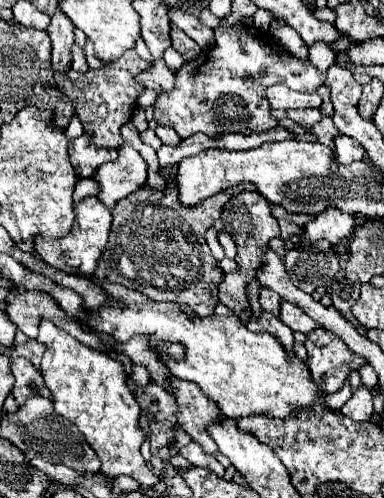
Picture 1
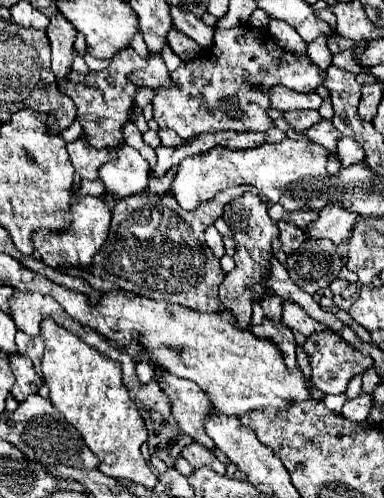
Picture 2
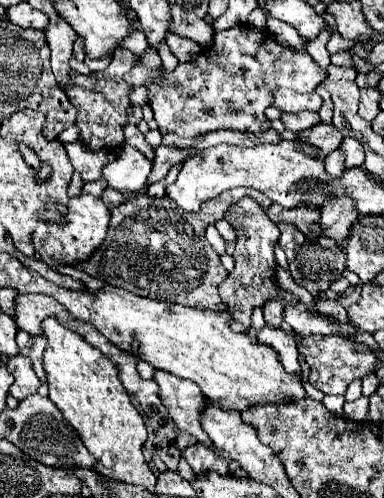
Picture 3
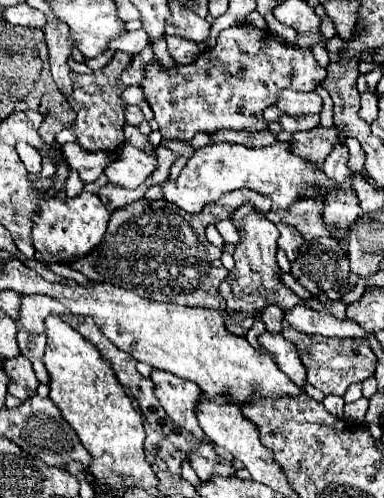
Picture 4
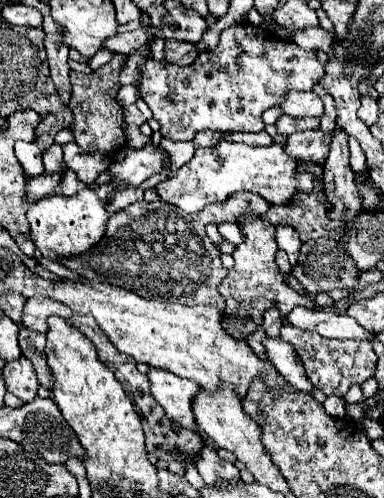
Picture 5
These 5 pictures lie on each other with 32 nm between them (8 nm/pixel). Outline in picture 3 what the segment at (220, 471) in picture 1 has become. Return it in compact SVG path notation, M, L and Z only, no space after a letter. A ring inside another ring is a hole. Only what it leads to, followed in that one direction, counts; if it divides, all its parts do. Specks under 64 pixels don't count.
M194 444L190 448L184 450L184 458L188 460L188 464L192 466L192 470L196 474L208 474L208 472L218 472L218 474L230 474L228 470L228 462L222 460L220 456L214 454L214 450L206 444Z

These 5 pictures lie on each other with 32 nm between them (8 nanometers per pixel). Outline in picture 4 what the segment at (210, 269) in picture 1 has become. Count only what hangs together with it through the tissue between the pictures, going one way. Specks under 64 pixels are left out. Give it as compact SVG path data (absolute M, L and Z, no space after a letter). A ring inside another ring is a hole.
M138 200L112 212L104 240L86 256L68 262L68 266L92 282L128 288L146 300L224 310L226 304L218 296L218 286L228 276L228 270L220 262L222 252L206 240L206 226L198 214L170 210L164 200Z

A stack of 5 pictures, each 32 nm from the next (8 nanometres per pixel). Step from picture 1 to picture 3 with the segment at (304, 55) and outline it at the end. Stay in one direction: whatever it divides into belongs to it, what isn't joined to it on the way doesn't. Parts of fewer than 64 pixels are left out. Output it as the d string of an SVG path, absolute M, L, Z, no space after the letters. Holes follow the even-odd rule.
M260 2L258 6L262 8L262 12L266 14L266 22L268 22L268 30L274 34L274 38L280 42L280 44L284 44L284 46L288 46L288 48L304 48L304 44L302 44L302 40L300 40L300 36L298 36L298 32L292 28L292 26L288 26L286 22L280 22L280 20L276 20L268 10L264 10L264 6L262 6L264 2Z

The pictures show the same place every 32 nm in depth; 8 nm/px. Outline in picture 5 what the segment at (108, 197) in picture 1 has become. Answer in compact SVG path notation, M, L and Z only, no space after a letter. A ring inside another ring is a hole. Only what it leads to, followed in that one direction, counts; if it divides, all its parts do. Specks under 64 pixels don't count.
M148 142L140 150L126 148L124 160L112 164L110 174L114 180L124 180L128 186L136 186L136 184L140 186L150 176L162 172L162 168L166 164L168 164L168 160L164 158L164 148Z

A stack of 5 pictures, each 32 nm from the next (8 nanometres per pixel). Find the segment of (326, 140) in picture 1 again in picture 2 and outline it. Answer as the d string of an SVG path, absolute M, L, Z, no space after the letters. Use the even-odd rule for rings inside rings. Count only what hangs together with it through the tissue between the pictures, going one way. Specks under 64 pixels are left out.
M320 120L320 124L314 124L312 128L308 128L306 132L302 132L304 136L308 136L310 142L320 144L326 152L336 152L336 144L342 138L342 134L332 126L332 122L328 120Z

